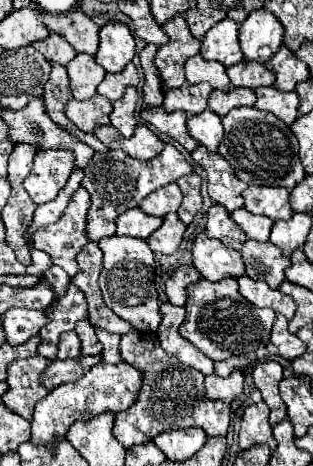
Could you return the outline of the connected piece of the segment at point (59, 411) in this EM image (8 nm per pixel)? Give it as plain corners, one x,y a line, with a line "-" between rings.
100,362
92,366
88,372
84,372
84,376
80,376
80,380
54,388
44,400
40,400
40,404
36,404
32,418
32,442
46,444
52,442
54,436
66,436
70,424
74,424
76,418
84,422
84,412
102,414
106,410
110,412
126,410
136,400
140,384
142,384
142,372
126,362
114,366

